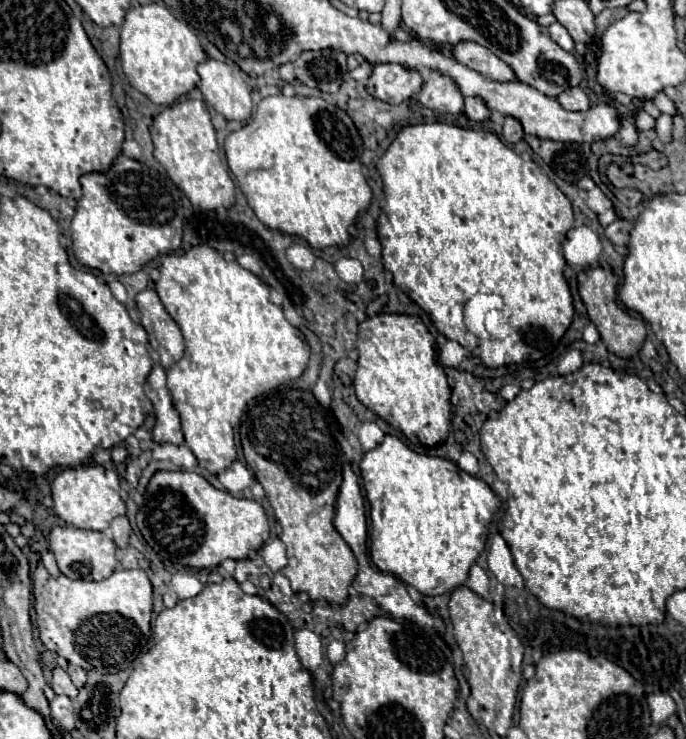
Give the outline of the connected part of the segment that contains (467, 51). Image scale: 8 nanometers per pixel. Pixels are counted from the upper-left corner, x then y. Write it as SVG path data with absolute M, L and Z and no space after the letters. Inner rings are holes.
M460 42L458 46L454 46L454 56L460 64L468 66L470 70L476 70L488 80L494 80L494 82L516 80L514 70L504 60L500 60L496 54L492 54L484 46L478 46L476 42Z

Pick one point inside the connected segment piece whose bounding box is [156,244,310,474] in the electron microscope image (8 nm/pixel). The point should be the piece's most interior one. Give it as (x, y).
(238, 344)

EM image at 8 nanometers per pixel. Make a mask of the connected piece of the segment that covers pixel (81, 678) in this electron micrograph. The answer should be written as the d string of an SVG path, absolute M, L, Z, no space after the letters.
M68 666L68 676L72 678L72 682L74 682L74 686L76 688L82 688L84 684L86 684L86 672L82 670L82 668L78 668L78 666Z

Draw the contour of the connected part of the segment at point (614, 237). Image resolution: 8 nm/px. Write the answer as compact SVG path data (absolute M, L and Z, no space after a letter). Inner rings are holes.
M618 218L616 222L612 222L612 224L606 228L606 238L608 238L614 246L628 246L630 230L632 230L632 222Z

